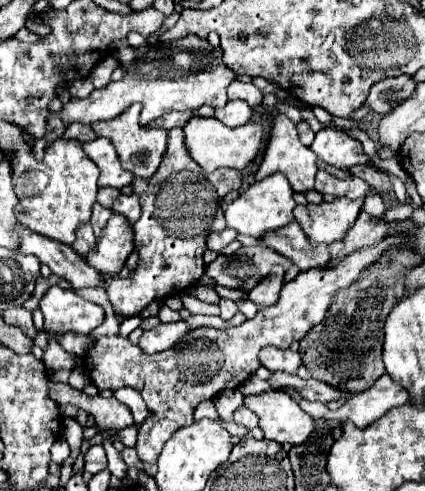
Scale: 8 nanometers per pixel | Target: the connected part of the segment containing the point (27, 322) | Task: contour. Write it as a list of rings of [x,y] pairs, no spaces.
[[[10,308],[10,310],[4,310],[2,312],[4,316],[4,322],[8,324],[16,324],[20,326],[24,332],[28,332],[28,336],[36,336],[36,328],[32,324],[32,314],[26,310],[26,308]]]

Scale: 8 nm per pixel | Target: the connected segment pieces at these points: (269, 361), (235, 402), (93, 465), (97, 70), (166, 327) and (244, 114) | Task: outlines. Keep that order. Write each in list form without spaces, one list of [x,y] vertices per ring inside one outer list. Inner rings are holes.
[[[268,348],[264,354],[260,354],[262,366],[266,366],[270,372],[286,372],[286,374],[296,374],[298,368],[302,366],[302,358],[294,350],[276,350]]]
[[[224,390],[214,398],[216,410],[224,422],[232,422],[232,414],[236,408],[242,406],[242,402],[244,402],[244,396],[240,390]]]
[[[102,444],[90,446],[88,452],[84,454],[84,470],[90,474],[98,474],[104,468],[106,468],[106,452],[104,452]]]
[[[108,56],[102,62],[98,62],[90,74],[94,88],[104,88],[110,82],[110,76],[116,68],[120,68],[120,60],[116,56]]]
[[[178,320],[172,324],[160,324],[152,330],[146,330],[138,344],[146,354],[156,354],[156,352],[174,348],[176,342],[188,332],[190,332],[190,326],[184,320]]]
[[[230,100],[226,106],[216,108],[214,116],[226,126],[242,126],[252,118],[252,108],[244,100]]]

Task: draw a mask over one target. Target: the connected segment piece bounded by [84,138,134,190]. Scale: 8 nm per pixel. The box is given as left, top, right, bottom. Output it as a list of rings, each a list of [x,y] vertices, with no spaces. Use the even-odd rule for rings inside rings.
[[[96,138],[94,142],[86,142],[84,152],[100,168],[98,186],[112,186],[120,190],[132,182],[134,174],[120,166],[118,154],[108,138]]]

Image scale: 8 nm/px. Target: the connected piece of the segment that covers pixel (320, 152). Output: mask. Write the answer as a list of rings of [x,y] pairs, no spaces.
[[[322,128],[310,148],[322,162],[340,170],[350,170],[352,166],[368,164],[372,160],[368,154],[364,154],[362,142],[334,128]]]

